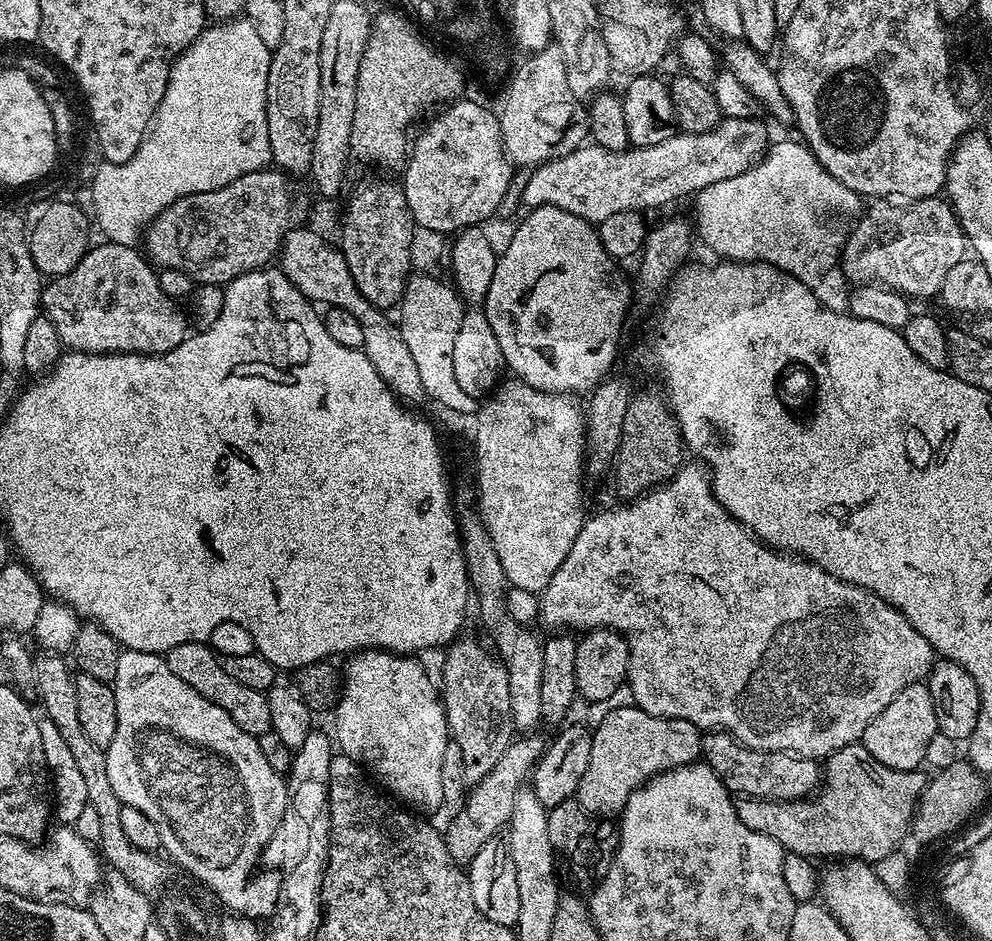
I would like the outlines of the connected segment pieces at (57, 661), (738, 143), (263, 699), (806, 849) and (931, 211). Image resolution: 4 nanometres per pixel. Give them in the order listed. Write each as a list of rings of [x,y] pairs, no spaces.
[[[40,654],[40,657],[37,655],[32,661],[31,687],[36,688],[36,696],[40,699],[41,706],[44,707],[43,715],[50,722],[54,722],[54,726],[58,726],[58,731],[62,734],[66,746],[70,746],[70,755],[74,758],[74,763],[86,782],[88,804],[94,806],[95,812],[98,813],[98,830],[100,831],[98,852],[103,863],[111,871],[122,874],[122,878],[126,878],[130,886],[134,886],[145,894],[153,894],[152,892],[158,891],[167,882],[169,865],[163,859],[160,861],[159,855],[146,850],[138,850],[122,834],[122,822],[118,819],[122,805],[114,794],[114,786],[110,786],[110,778],[106,778],[104,752],[97,744],[92,744],[90,738],[86,738],[86,732],[82,730],[82,724],[78,722],[74,676],[66,660],[66,665],[64,665],[64,660],[65,657],[60,654]]]
[[[718,114],[713,117],[710,123],[707,123],[706,126],[702,128],[676,128],[675,130],[668,131],[666,138],[662,138],[662,142],[654,142],[654,146],[642,146],[641,148],[629,146],[623,149],[623,151],[609,150],[609,148],[593,142],[586,142],[586,144],[584,144],[585,142],[577,143],[575,146],[569,147],[545,163],[548,165],[533,178],[532,184],[525,186],[524,200],[528,203],[527,207],[529,209],[541,208],[542,206],[554,206],[558,210],[566,210],[578,218],[587,220],[588,223],[593,226],[599,226],[606,218],[610,218],[610,214],[640,212],[641,210],[645,210],[644,208],[660,208],[663,204],[670,203],[671,200],[680,200],[683,196],[688,195],[688,197],[691,197],[697,190],[710,186],[714,182],[726,182],[726,178],[740,178],[742,174],[748,174],[754,169],[763,168],[771,159],[771,156],[778,146],[778,141],[776,141],[776,136],[778,136],[777,129],[772,127],[766,115],[752,115],[753,114]]]
[[[186,642],[182,646],[174,646],[166,653],[170,670],[174,670],[174,674],[182,678],[182,682],[186,682],[186,686],[198,690],[202,698],[214,702],[214,706],[222,706],[222,710],[226,710],[226,714],[230,714],[230,718],[234,718],[234,722],[238,722],[238,726],[242,726],[246,734],[259,738],[272,727],[267,695],[258,690],[250,690],[250,686],[242,686],[242,682],[230,678],[230,674],[222,670],[220,656],[212,653],[208,647],[207,643],[198,642]]]
[[[857,742],[846,746],[842,750],[833,752],[827,757],[826,763],[822,768],[822,787],[811,798],[803,800],[789,800],[787,802],[773,802],[771,800],[760,800],[757,796],[746,796],[735,801],[736,813],[738,818],[742,818],[742,822],[746,822],[746,826],[750,826],[750,830],[758,830],[758,834],[766,834],[766,838],[774,838],[774,842],[778,842],[785,853],[794,855],[802,855],[807,858],[815,858],[814,856],[840,856],[839,858],[855,858],[865,862],[877,862],[892,852],[897,851],[901,847],[900,843],[904,840],[904,835],[909,835],[912,826],[912,817],[916,814],[916,803],[920,801],[920,796],[924,793],[924,787],[928,785],[929,777],[923,776],[923,771],[917,770],[907,772],[906,770],[894,770],[890,766],[882,766],[882,762],[878,762],[878,758],[874,758],[874,754],[870,754],[870,750],[866,750],[863,743]]]
[[[940,196],[905,204],[876,198],[869,204],[842,244],[838,264],[844,267],[845,278],[853,285],[883,284],[909,298],[939,297],[946,273],[966,256],[964,231],[951,204]]]

